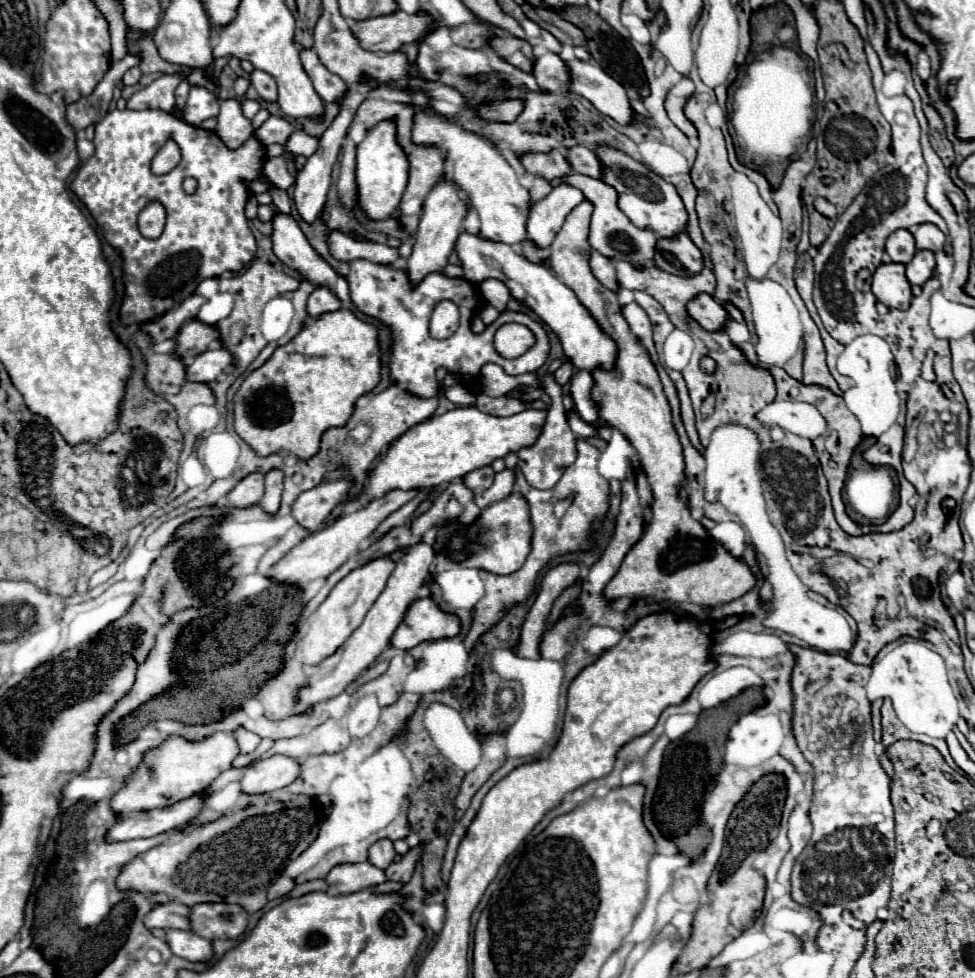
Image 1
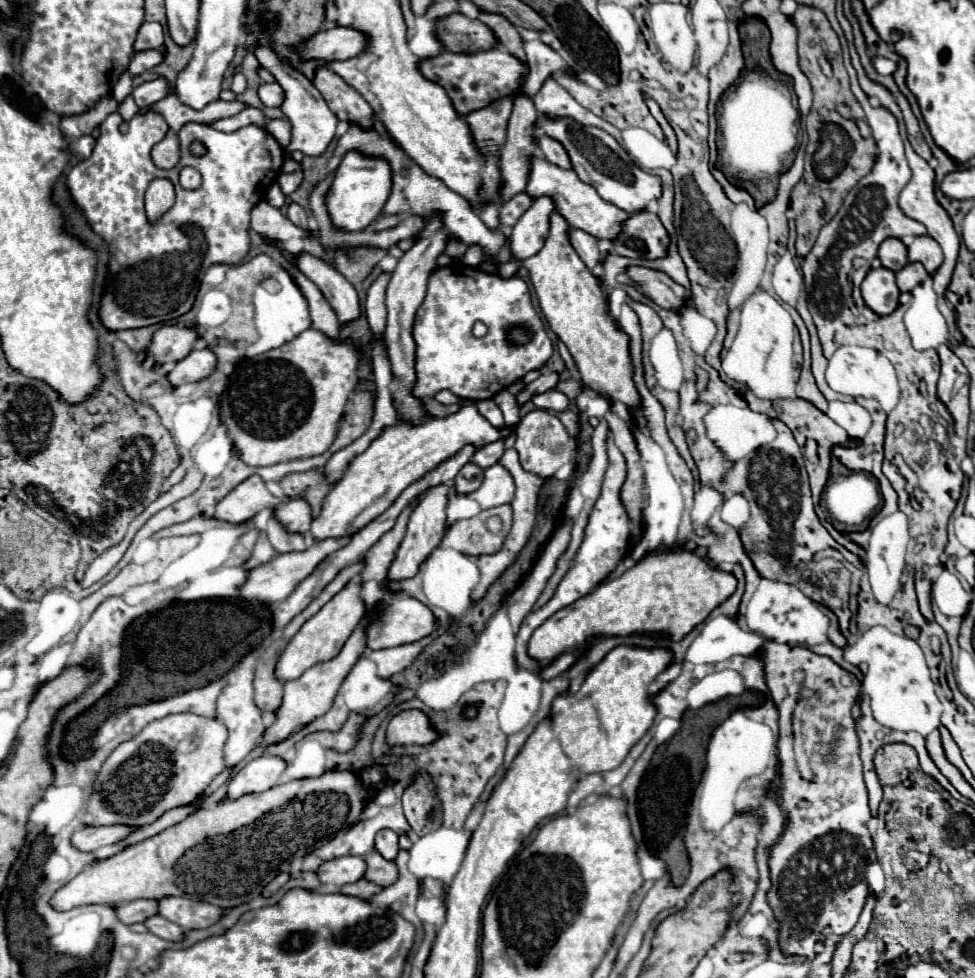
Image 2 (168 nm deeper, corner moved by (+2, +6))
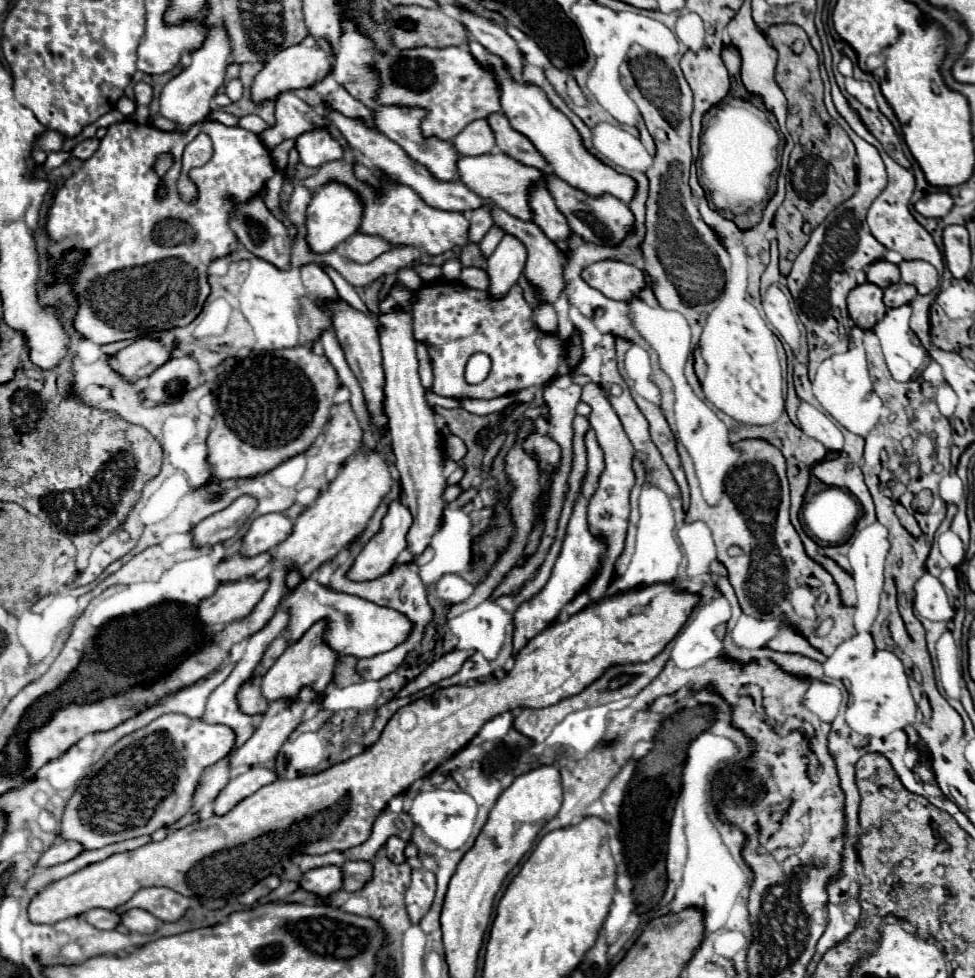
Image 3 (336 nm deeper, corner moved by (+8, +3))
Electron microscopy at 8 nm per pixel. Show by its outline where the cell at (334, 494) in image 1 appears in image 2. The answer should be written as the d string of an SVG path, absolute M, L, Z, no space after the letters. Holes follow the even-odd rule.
M305 497L291 499L289 503L283 503L275 509L275 517L285 525L287 531L295 533L305 533L311 529L311 505L307 503Z

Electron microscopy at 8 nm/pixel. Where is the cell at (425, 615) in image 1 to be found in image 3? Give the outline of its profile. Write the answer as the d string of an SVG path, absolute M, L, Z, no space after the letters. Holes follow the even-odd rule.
M289 572L287 576L287 586L291 588L291 594L283 600L287 604L289 612L289 624L287 624L287 638L289 642L301 640L301 636L319 620L325 620L325 632L323 632L323 642L329 644L333 652L339 656L355 656L355 658L369 658L377 656L381 652L387 652L401 644L409 632L411 632L411 622L385 606L377 606L373 602L361 600L357 596L349 594L339 594L331 592L329 588L309 580L301 580L299 572Z

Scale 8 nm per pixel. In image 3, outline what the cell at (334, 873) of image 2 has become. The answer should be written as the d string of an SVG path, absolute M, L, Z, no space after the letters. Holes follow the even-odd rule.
M323 866L323 868L313 868L303 874L299 880L299 888L317 894L317 896L329 896L341 888L341 870L337 866Z

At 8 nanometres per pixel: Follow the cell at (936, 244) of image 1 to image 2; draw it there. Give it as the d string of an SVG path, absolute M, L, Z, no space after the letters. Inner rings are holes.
M929 235L915 237L909 245L909 261L921 261L929 273L935 273L943 261L941 245L937 245Z

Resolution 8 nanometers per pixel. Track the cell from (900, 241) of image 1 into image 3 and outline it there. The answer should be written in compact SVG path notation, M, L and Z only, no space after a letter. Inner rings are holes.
M885 260L873 262L867 268L867 282L871 282L871 284L885 290L887 286L899 282L899 268L895 264L891 264L891 262L885 262Z

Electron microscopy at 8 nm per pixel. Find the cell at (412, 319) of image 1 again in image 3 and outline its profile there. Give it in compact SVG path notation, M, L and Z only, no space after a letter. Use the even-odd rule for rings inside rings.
M439 280L418 290L416 298L413 336L429 350L435 376L433 392L439 396L499 398L523 388L543 386L545 382L557 378L561 358L571 370L583 360L583 342L577 332L573 332L569 340L561 340L559 334L539 330L533 322L533 308L525 302L519 284L515 284L503 300L491 300L487 292ZM477 352L487 354L493 366L481 384L471 386L465 382L465 366Z

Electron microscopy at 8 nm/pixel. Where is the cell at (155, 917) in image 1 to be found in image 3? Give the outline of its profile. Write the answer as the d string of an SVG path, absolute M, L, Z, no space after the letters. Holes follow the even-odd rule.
M101 908L85 912L83 918L85 918L91 926L95 926L95 928L99 928L99 930L113 930L115 924L119 922L119 916L117 916L115 912L111 912L111 910L101 910Z

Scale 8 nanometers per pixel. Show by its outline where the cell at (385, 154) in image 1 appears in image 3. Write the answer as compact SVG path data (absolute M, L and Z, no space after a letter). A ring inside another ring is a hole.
M325 184L323 188L319 188L315 192L311 204L307 206L307 214L305 214L307 234L305 234L305 240L307 240L309 248L315 254L331 252L335 246L339 246L351 234L357 232L361 214L363 214L363 204L359 202L359 198L347 186L343 186L343 184Z

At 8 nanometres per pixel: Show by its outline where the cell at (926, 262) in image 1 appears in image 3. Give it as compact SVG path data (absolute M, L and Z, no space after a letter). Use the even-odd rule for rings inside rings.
M897 282L897 284L891 284L889 288L883 290L883 304L887 308L897 308L897 306L909 304L915 296L917 296L917 290L913 286Z

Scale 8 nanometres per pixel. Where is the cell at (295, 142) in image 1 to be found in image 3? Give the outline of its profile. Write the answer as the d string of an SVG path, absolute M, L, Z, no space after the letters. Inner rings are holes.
M243 116L237 126L245 128L245 130L251 130L251 132L255 132L255 134L259 134L259 132L263 132L263 130L267 128L267 124L265 124L259 116Z

